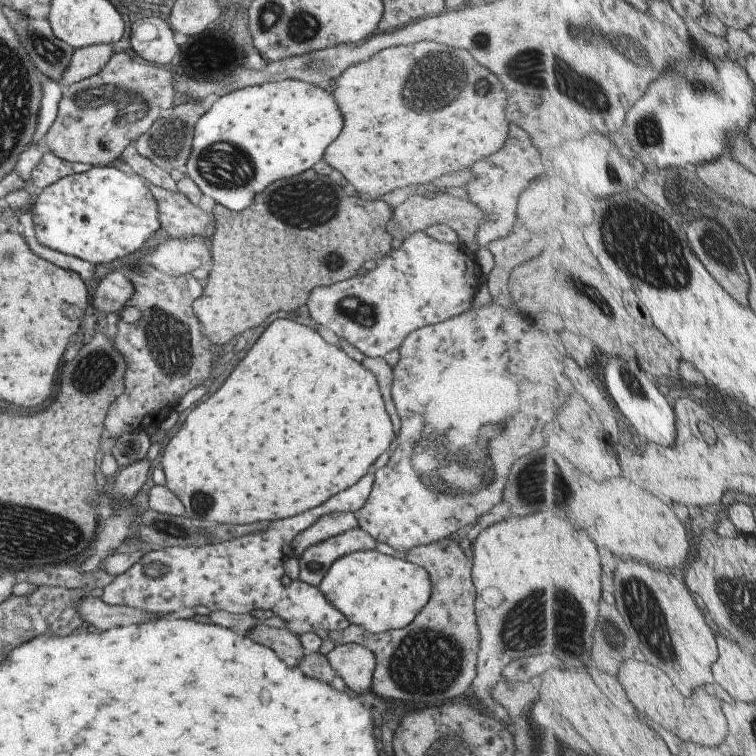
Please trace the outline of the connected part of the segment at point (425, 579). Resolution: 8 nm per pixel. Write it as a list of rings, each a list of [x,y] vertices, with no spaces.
[[[376,549],[356,551],[336,560],[318,584],[324,598],[344,614],[349,624],[380,634],[408,626],[428,604],[432,583],[425,568],[405,558],[392,557]]]

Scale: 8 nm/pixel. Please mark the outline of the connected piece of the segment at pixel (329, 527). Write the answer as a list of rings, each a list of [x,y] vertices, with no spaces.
[[[332,513],[321,516],[292,540],[294,554],[299,557],[310,546],[356,527],[358,527],[358,520],[354,513]]]

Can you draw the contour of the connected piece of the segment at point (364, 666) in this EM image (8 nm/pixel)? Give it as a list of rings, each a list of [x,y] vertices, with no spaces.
[[[343,644],[335,646],[326,658],[336,675],[354,692],[365,692],[371,687],[376,657],[365,646]]]

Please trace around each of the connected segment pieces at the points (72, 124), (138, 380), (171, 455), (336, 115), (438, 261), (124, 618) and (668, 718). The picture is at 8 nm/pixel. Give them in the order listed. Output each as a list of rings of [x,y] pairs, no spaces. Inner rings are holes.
[[[114,53],[108,64],[90,78],[72,86],[63,87],[58,116],[46,133],[44,146],[52,154],[74,163],[86,163],[90,167],[101,167],[114,162],[122,152],[145,133],[159,115],[160,110],[172,106],[175,91],[173,74],[161,65],[144,64],[134,60],[127,53]]]
[[[149,261],[130,267],[132,270],[124,276],[132,282],[134,294],[127,305],[140,308],[142,320],[138,320],[138,324],[128,324],[120,318],[118,333],[113,338],[116,350],[126,360],[124,392],[110,404],[104,420],[108,434],[116,439],[126,432],[158,428],[185,394],[210,383],[215,376],[212,364],[220,356],[219,350],[211,347],[202,336],[200,321],[194,314],[194,301],[204,292],[202,281],[192,274],[168,276],[156,270],[156,266],[150,266]]]
[[[280,318],[280,320],[274,320],[266,328],[266,332],[258,338],[254,348],[250,348],[250,352],[242,358],[242,362],[226,378],[226,382],[214,394],[204,398],[200,404],[196,404],[189,411],[182,426],[168,440],[168,444],[162,452],[161,461],[161,467],[166,477],[165,487],[184,504],[185,515],[200,523],[250,524],[250,522],[260,522],[261,520],[268,522],[268,520],[285,519],[324,504],[331,496],[362,480],[362,477],[372,470],[372,465],[380,458],[380,455],[389,450],[390,443],[395,437],[393,430],[390,416],[380,393],[378,380],[370,370],[364,368],[362,363],[356,362],[354,358],[350,358],[344,350],[328,344],[314,328],[308,328],[296,320]]]
[[[286,79],[219,96],[212,108],[196,122],[192,148],[184,166],[186,175],[218,205],[242,213],[254,202],[256,194],[274,180],[292,178],[312,169],[342,128],[342,114],[336,102],[322,88],[306,81]]]
[[[425,231],[409,234],[403,239],[402,245],[375,260],[376,266],[361,275],[353,276],[345,281],[334,283],[326,288],[314,288],[310,294],[310,316],[318,322],[330,328],[336,334],[348,338],[352,346],[356,346],[365,356],[384,356],[390,350],[396,350],[404,342],[404,339],[416,329],[428,325],[435,325],[450,320],[468,311],[470,304],[480,286],[480,279],[476,278],[476,264],[474,255],[465,247],[456,244],[448,244],[442,240],[436,240],[428,236]],[[346,298],[350,304],[338,304],[338,300]],[[338,306],[348,306],[350,310],[342,312]]]
[[[82,598],[78,602],[78,614],[91,624],[93,630],[108,630],[114,626],[126,626],[136,622],[148,622],[159,618],[158,612],[146,612],[140,608],[106,604],[101,598]]]
[[[626,660],[620,672],[619,681],[629,701],[640,711],[650,716],[657,726],[662,726],[686,743],[706,745],[707,747],[722,746],[728,740],[728,718],[722,710],[722,701],[710,694],[705,687],[696,688],[690,697],[685,697],[672,683],[672,676],[664,670],[642,662],[642,660]]]

